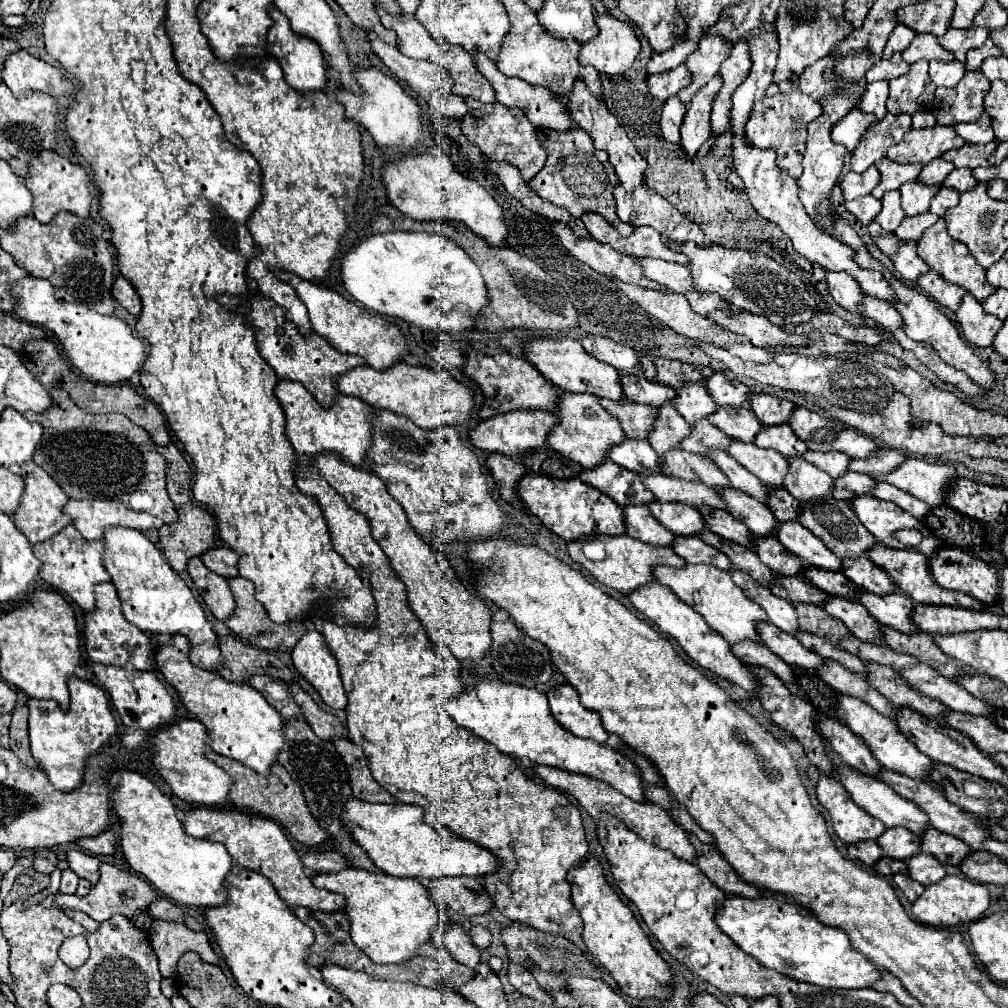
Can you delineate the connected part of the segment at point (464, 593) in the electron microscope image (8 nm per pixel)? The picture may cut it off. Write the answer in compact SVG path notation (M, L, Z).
M333 452L317 456L317 460L313 460L311 464L325 478L325 482L329 482L329 486L333 486L335 492L339 492L345 498L345 502L353 510L357 510L369 520L371 536L387 554L397 578L405 584L409 608L421 620L431 640L447 644L457 660L479 662L491 646L489 606L483 604L481 598L473 596L465 588L465 584L455 576L453 570L443 572L439 568L431 548L417 536L417 532L405 516L405 510L389 496L379 476L373 472L365 472L363 468L349 468L349 464L341 464L341 460L333 456Z

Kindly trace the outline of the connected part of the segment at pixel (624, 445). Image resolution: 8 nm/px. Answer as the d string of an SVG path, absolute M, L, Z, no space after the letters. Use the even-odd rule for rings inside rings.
M625 438L621 444L615 444L609 450L609 458L637 474L651 474L661 472L659 468L659 454L653 452L653 448L647 444L647 440L633 440Z

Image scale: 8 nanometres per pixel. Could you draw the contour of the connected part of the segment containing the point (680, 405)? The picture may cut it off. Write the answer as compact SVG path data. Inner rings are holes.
M685 384L677 388L677 396L673 398L673 406L681 416L689 422L695 424L701 418L707 418L717 410L717 404L713 398L707 394L703 384Z

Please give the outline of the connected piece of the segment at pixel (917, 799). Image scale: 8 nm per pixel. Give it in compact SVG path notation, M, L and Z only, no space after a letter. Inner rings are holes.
M883 768L883 772L879 774L879 780L883 780L885 784L889 784L899 796L905 796L905 800L913 800L913 804L917 804L927 816L929 816L929 822L939 830L939 832L945 832L945 834L951 834L951 836L957 836L959 840L963 840L971 850L981 850L981 842L989 836L987 828L973 818L973 814L961 810L959 806L951 804L945 800L945 796L931 784L927 782L921 782L921 780L913 780L909 776L903 776L899 772L893 772L893 770L887 770Z

